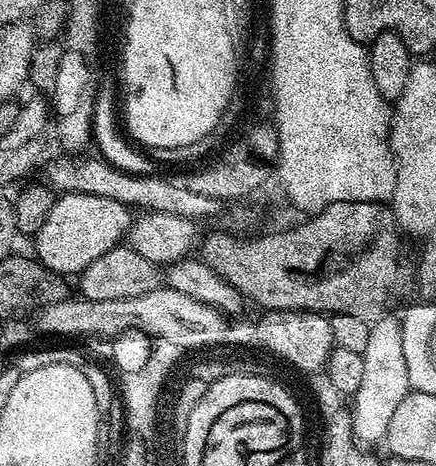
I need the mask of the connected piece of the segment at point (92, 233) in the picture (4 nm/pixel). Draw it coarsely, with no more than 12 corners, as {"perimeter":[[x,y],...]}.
{"perimeter":[[57,195],[35,259],[65,278],[117,247],[133,209]]}

